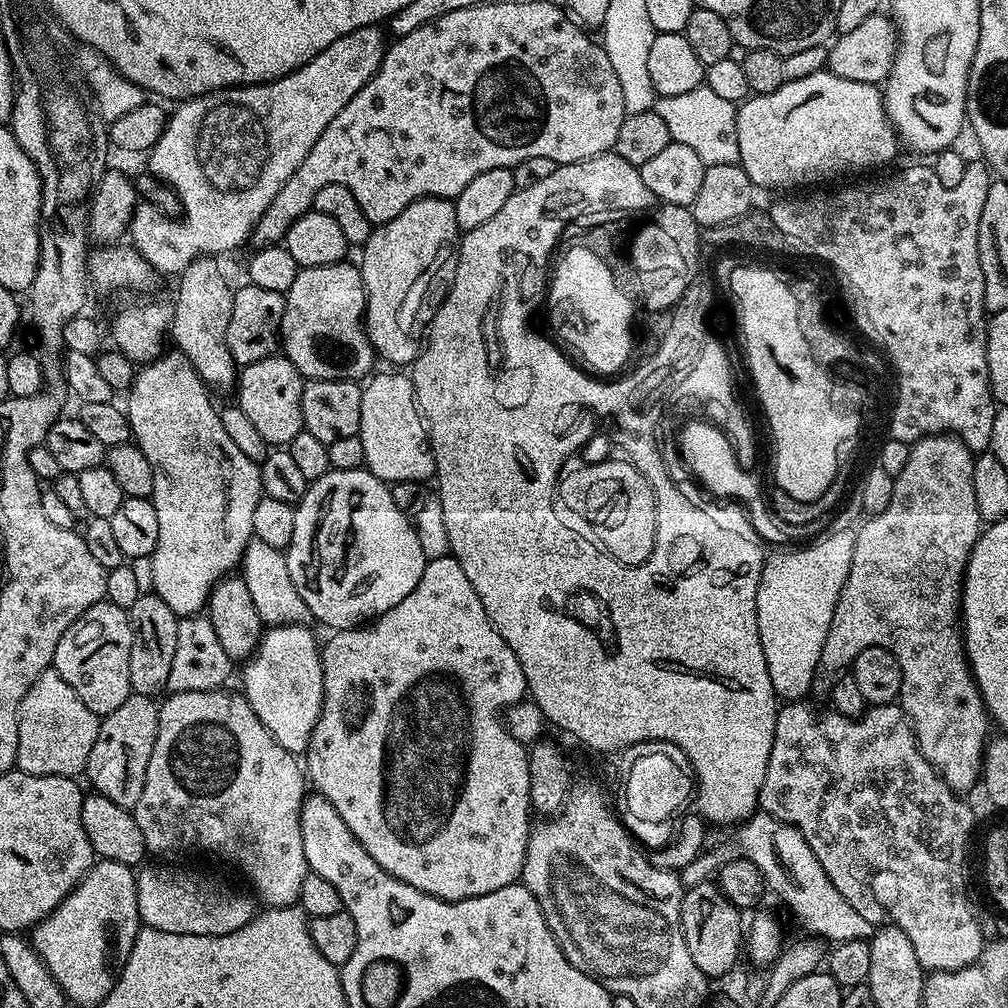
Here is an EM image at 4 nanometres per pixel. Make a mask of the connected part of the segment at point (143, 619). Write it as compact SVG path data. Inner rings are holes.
M141 594L138 602L128 609L128 616L132 620L134 642L130 646L130 686L137 696L159 697L159 692L167 689L167 678L170 677L170 666L173 665L174 650L177 649L177 635L179 619L155 594Z

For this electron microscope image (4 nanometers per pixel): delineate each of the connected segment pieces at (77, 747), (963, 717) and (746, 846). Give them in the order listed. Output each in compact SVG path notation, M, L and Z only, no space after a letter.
M51 667L26 690L26 698L20 703L18 718L18 754L16 768L35 776L79 777L87 769L90 750L98 742L101 717L95 716L74 694L70 682Z
M937 434L934 436L924 436L921 440L917 440L915 444L911 445L908 449L908 457L906 458L906 466L902 466L902 470L894 478L894 494L890 494L890 506L886 506L886 510L882 510L877 516L868 516L865 519L865 524L861 528L855 529L856 541L854 542L854 558L850 562L850 574L846 578L846 586L842 586L842 594L838 598L838 606L834 606L834 618L830 622L830 634L826 634L826 646L822 646L822 658L820 659L819 671L832 672L831 674L840 674L845 671L851 665L852 661L856 659L856 655L860 652L861 648L886 648L890 654L894 654L894 658L898 662L900 667L900 694L898 697L898 703L903 708L905 714L908 715L909 720L912 722L912 729L916 735L916 741L918 746L922 750L922 754L926 757L935 768L937 774L942 777L952 787L952 791L957 794L968 794L968 791L972 787L977 787L978 781L982 776L982 765L984 762L984 749L986 747L986 741L989 739L990 731L988 732L988 724L990 728L990 717L988 710L984 706L984 699L980 696L980 691L976 686L976 680L972 676L972 669L968 666L968 661L964 654L964 642L962 639L962 617L960 614L960 590L964 586L964 567L968 564L968 559L972 553L972 548L976 545L976 540L980 536L982 531L982 521L978 514L978 502L976 501L976 495L974 494L974 454L966 445L960 441L960 439L951 434Z
M762 810L733 832L732 837L720 841L714 848L705 849L679 871L680 884L686 890L705 883L722 865L730 861L752 861L763 875L767 889L782 899L793 914L807 925L810 931L807 933L825 941L830 940L832 944L871 939L874 926L834 889L833 883L822 870L822 864L817 861L817 856L796 827Z

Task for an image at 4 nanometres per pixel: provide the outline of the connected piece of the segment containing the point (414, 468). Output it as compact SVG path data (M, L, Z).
M377 371L363 385L362 422L360 423L358 435L362 442L364 467L369 472L373 472L379 480L385 481L389 485L406 482L407 480L431 481L436 475L436 463L434 462L434 454L432 453L432 446L428 438L428 430L424 423L424 417L421 416L420 408L416 405L414 386L412 385L411 379L405 373L404 376L400 373L403 371L388 371L392 372L378 373L379 371Z

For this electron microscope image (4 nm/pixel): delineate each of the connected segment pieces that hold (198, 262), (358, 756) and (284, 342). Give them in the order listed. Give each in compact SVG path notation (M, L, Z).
M213 255L199 256L186 266L178 280L176 300L173 299L172 327L170 338L173 344L188 361L198 370L204 383L215 384L235 383L237 364L230 354L226 342L226 330L229 328L230 315L233 310L232 286L229 286L217 260Z
M450 554L429 560L422 570L422 578L418 578L418 586L414 586L398 606L377 616L374 626L336 630L329 636L332 637L323 641L320 654L324 700L306 753L306 776L311 787L313 784L316 787L313 789L327 798L334 810L338 810L342 822L350 826L350 834L362 842L370 858L374 858L374 862L394 878L414 886L414 890L422 890L439 900L458 901L494 894L494 890L502 890L502 886L517 883L524 874L528 833L534 824L530 766L528 748L510 734L501 713L525 699L528 679L526 674L522 674L522 666L514 650L510 650L502 634L494 630L486 614L486 606L482 606L482 598L474 594L474 586L470 586L470 578L466 578L460 563Z
M348 263L300 269L285 295L280 323L282 352L301 377L309 380L360 382L373 371L374 353L364 330L364 283L359 267Z

